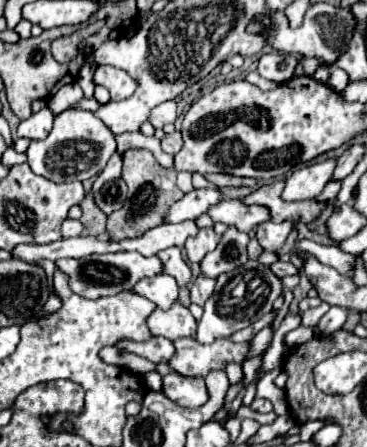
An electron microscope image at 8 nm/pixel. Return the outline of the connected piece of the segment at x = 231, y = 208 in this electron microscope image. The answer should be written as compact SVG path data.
M222 200L208 214L214 222L236 226L240 232L250 232L254 226L270 220L270 212L264 206L246 206L242 200Z

